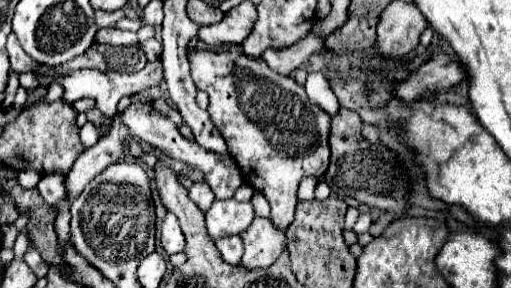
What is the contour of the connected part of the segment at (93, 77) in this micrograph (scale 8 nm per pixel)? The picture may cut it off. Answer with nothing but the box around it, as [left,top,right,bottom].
[33,61,163,119]

